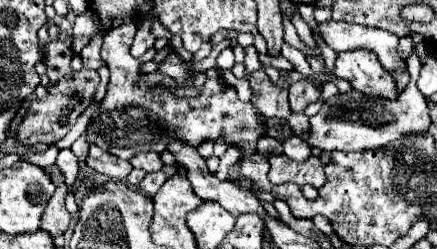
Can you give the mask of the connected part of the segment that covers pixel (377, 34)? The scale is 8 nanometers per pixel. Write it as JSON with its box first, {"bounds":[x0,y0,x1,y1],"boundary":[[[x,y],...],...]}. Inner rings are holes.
{"bounds":[318,21,404,71],"boundary":[[[342,21],[318,23],[318,33],[324,39],[324,43],[336,53],[348,49],[368,49],[376,53],[384,69],[388,71],[404,69],[404,63],[398,57],[398,37],[394,33],[376,27],[356,25],[356,23],[342,23]]]}

